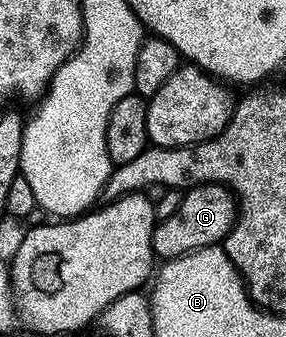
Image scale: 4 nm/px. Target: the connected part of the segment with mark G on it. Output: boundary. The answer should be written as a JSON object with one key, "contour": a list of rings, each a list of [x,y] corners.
{"contour":[[[217,182],[188,187],[182,193],[179,208],[171,216],[160,219],[153,227],[153,253],[158,259],[168,260],[190,254],[204,246],[224,243],[237,220],[239,207],[234,193]]]}

